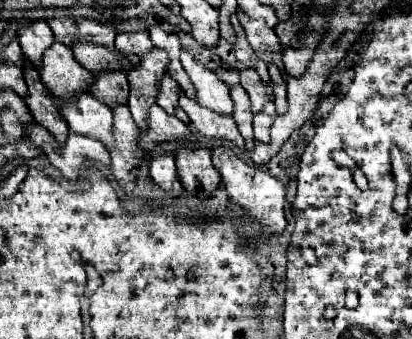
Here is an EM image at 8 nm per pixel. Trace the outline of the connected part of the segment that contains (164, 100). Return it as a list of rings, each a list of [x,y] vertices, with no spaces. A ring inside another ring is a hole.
[[[165,75],[159,87],[159,95],[157,95],[157,105],[161,105],[169,115],[175,115],[175,107],[177,107],[177,97],[181,95],[181,87],[179,83],[171,77]]]

